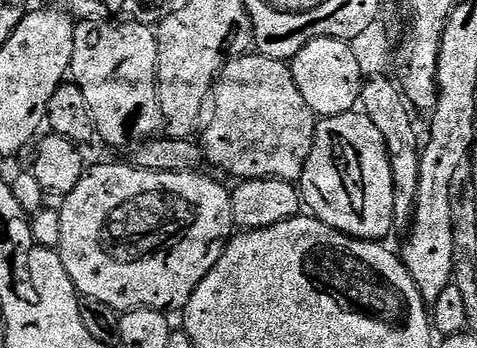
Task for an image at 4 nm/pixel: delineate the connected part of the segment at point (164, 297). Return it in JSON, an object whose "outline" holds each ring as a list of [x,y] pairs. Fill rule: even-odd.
{"outline":[[[129,163],[129,165],[96,165],[93,169],[91,166],[78,183],[78,187],[74,187],[74,191],[70,191],[68,196],[63,198],[59,211],[62,219],[62,239],[60,240],[58,252],[62,263],[66,267],[66,275],[70,275],[76,291],[81,297],[99,299],[102,303],[106,303],[106,307],[114,307],[118,311],[129,309],[183,310],[184,306],[188,304],[190,295],[194,295],[198,283],[202,283],[202,279],[206,279],[206,275],[210,275],[214,263],[218,263],[222,251],[228,246],[234,233],[232,194],[229,186],[226,187],[222,182],[207,177],[204,171],[189,171],[186,173],[162,171],[156,173],[152,169],[141,169],[135,163]]]}

